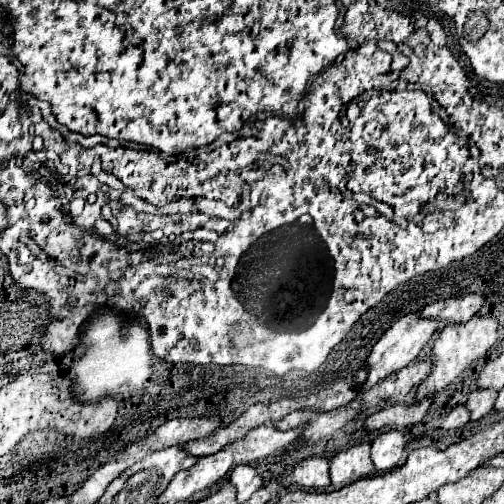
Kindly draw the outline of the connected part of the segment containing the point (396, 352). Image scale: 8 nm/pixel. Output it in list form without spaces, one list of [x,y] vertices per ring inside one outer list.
[[[408,313],[404,317],[400,317],[382,337],[380,341],[374,345],[374,349],[368,355],[368,361],[364,365],[364,369],[368,369],[368,379],[362,385],[362,391],[370,389],[372,385],[376,385],[378,381],[382,381],[384,377],[396,373],[398,369],[406,367],[410,361],[414,361],[418,357],[418,353],[424,349],[424,345],[432,339],[432,335],[438,331],[438,321],[436,319],[426,319],[420,313]]]

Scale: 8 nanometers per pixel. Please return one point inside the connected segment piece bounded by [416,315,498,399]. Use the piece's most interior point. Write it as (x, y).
(458, 345)

